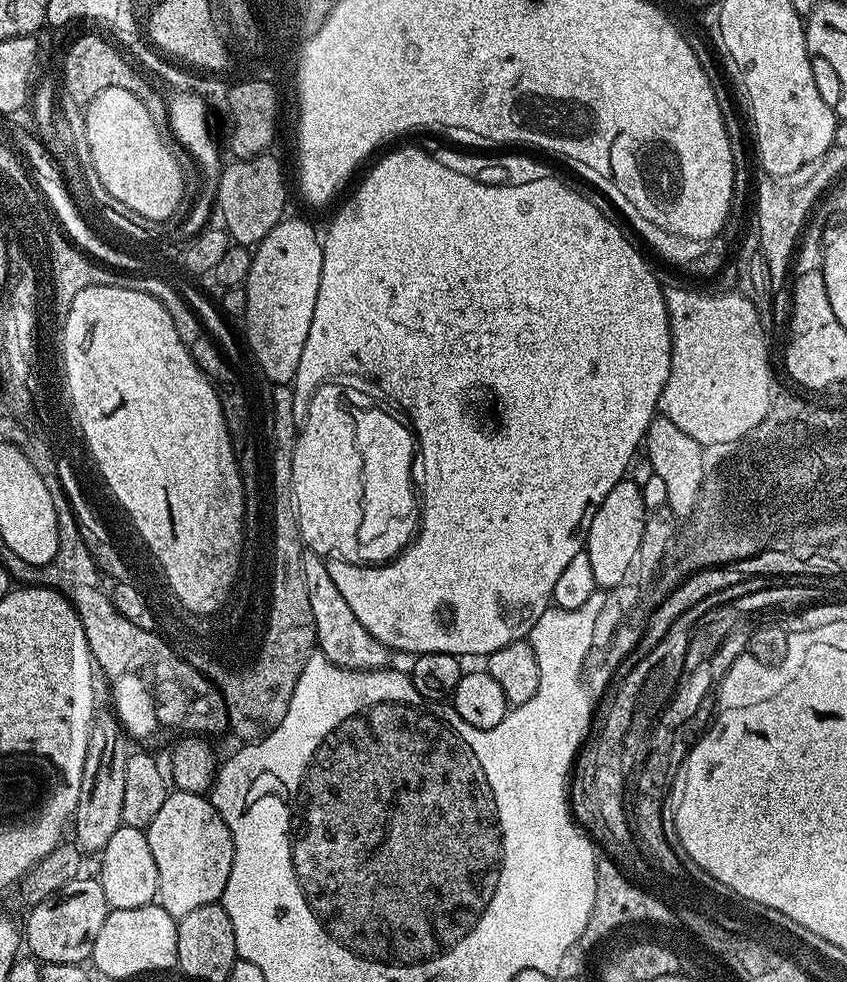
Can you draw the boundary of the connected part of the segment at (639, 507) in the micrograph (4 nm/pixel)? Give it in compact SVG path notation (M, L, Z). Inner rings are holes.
M631 478L619 480L614 486L614 490L610 490L606 494L606 498L600 501L598 510L590 522L590 530L588 531L588 538L586 541L586 551L590 558L590 567L594 569L594 578L601 589L611 589L623 582L625 576L629 574L630 569L637 563L646 519L644 499L642 498L640 490L641 485L637 483L637 481L635 484Z

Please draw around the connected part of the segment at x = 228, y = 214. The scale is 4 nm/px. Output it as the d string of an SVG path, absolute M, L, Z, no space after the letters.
M261 153L248 160L227 163L220 175L216 206L221 212L223 227L229 237L240 246L254 246L260 242L283 217L286 186L279 162L269 153Z

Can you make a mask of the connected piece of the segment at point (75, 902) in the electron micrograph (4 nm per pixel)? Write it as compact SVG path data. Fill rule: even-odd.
M84 879L66 882L56 893L27 909L28 921L22 924L22 940L37 961L83 965L91 957L98 930L102 930L102 922L106 922L110 907L99 879Z

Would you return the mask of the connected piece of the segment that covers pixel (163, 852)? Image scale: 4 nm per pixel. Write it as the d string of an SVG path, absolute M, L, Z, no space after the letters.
M169 791L162 810L148 823L147 839L157 867L155 899L177 918L223 897L232 869L232 835L207 795Z

